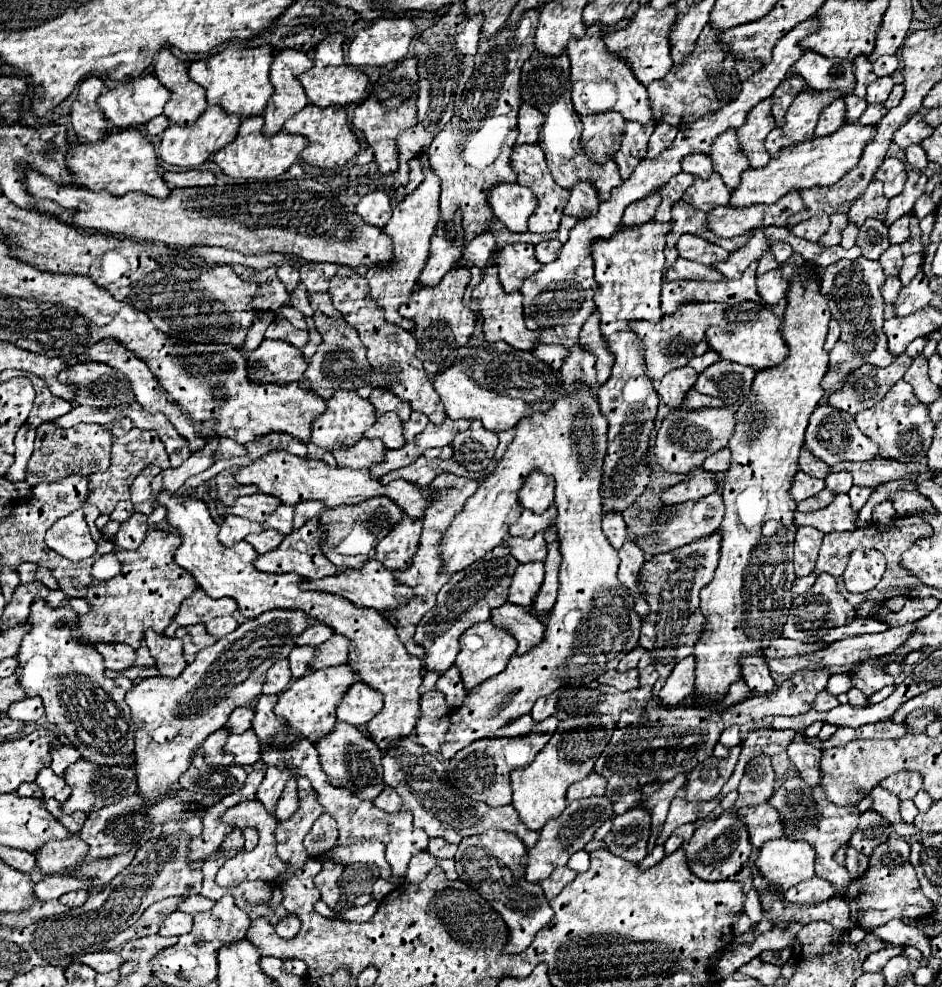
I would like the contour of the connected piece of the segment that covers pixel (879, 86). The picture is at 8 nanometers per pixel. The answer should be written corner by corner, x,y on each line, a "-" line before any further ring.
879,77
877,81
873,81
869,87
867,87
867,103
885,103
891,89
893,89
893,79
891,77

